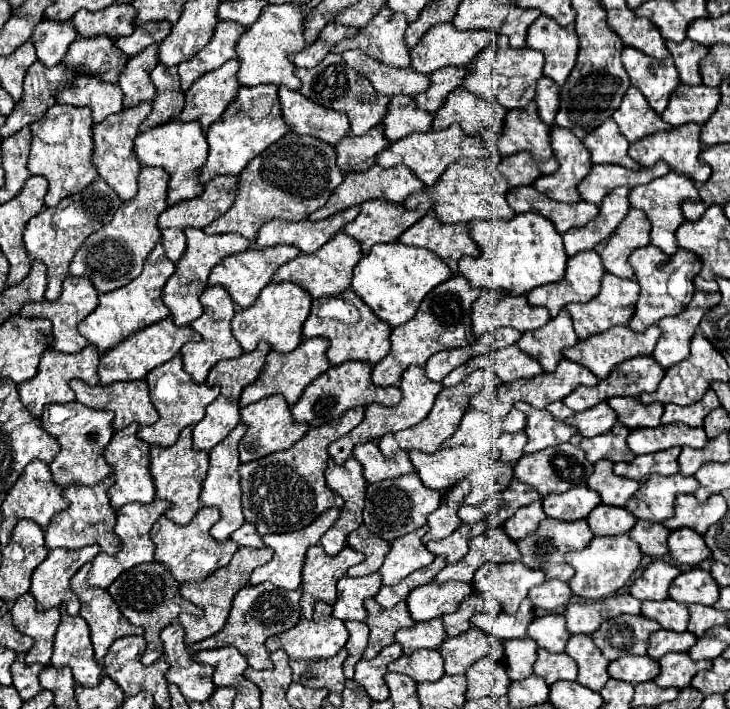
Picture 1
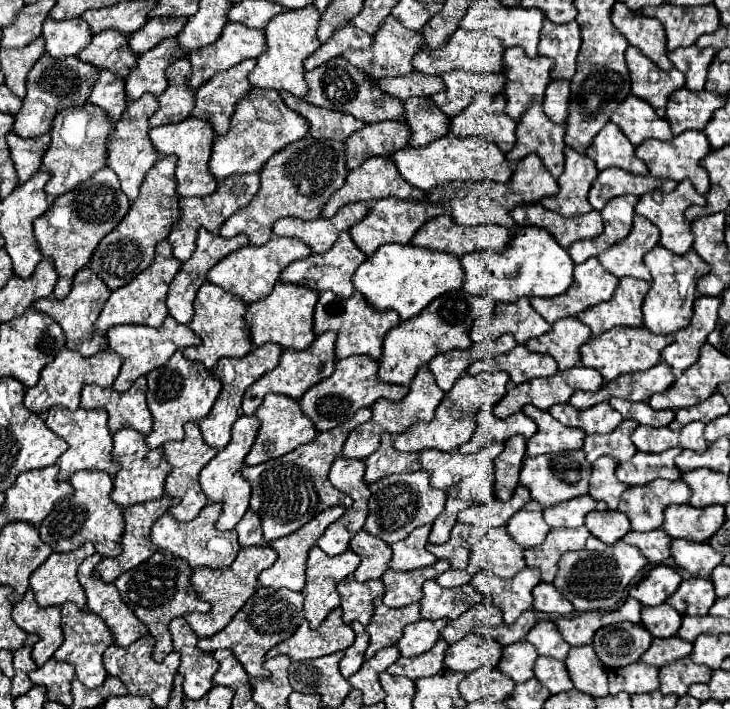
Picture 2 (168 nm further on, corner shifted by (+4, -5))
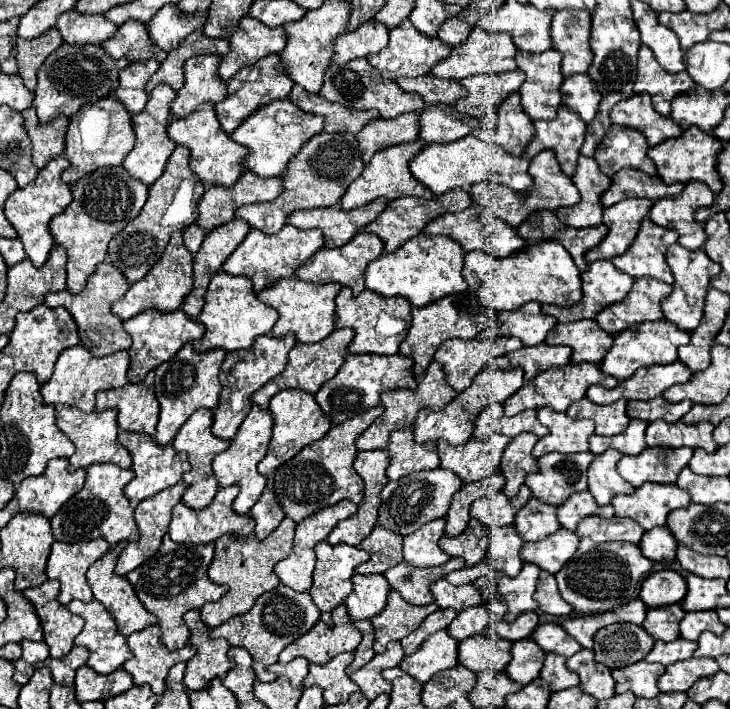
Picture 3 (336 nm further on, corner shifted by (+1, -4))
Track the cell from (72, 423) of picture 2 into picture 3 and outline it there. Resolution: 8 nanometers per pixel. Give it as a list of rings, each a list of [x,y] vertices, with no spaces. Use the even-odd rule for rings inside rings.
[[[58,404],[56,406],[56,426],[74,442],[76,452],[70,456],[70,470],[78,468],[88,468],[90,464],[96,462],[112,462],[122,468],[132,468],[132,458],[124,446],[118,444],[118,422],[116,422],[116,410],[106,410],[106,412],[82,412],[78,408],[72,408],[68,404]]]

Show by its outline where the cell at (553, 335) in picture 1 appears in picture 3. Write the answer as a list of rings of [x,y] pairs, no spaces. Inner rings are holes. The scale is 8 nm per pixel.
[[[594,320],[584,322],[568,322],[568,324],[556,324],[548,336],[548,344],[564,344],[572,348],[572,364],[592,362],[600,364],[604,354],[612,348],[614,338],[606,334]]]

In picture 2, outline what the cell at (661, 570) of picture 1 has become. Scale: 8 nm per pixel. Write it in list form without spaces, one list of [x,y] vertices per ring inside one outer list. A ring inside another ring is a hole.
[[[655,565],[639,585],[629,589],[629,595],[641,605],[661,605],[677,591],[681,581],[681,575],[673,567]]]

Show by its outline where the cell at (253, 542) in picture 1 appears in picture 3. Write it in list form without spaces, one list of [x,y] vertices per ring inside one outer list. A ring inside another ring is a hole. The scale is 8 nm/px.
[[[268,478],[266,492],[264,492],[262,498],[252,506],[250,512],[252,512],[254,520],[256,520],[254,534],[256,534],[258,540],[264,540],[266,536],[270,536],[270,534],[276,530],[276,526],[286,518],[284,510],[280,510],[280,502],[276,502],[272,478]]]

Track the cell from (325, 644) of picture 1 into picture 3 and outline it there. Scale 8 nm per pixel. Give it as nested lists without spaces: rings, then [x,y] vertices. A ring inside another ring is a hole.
[[[340,604],[332,612],[332,620],[334,626],[318,622],[316,628],[312,628],[308,634],[288,644],[280,654],[280,662],[286,664],[298,656],[304,656],[312,664],[326,664],[342,652],[354,652],[356,646],[360,644],[362,634],[352,624],[344,604]]]

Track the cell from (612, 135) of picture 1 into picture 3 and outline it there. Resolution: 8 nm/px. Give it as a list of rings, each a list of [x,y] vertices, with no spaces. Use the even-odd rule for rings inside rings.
[[[612,126],[596,150],[596,162],[606,176],[614,176],[620,168],[636,168],[646,174],[656,174],[656,166],[648,158],[648,142],[640,130]]]

